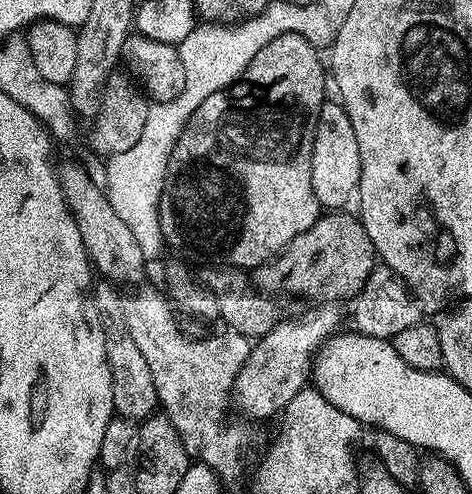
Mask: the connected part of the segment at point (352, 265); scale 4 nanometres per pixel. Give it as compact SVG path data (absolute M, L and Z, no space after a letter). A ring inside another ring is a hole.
M333 210L322 214L268 264L252 269L251 280L256 291L261 294L282 292L285 296L306 296L312 302L341 302L344 296L356 297L373 273L375 253L360 219L347 213L345 210Z

